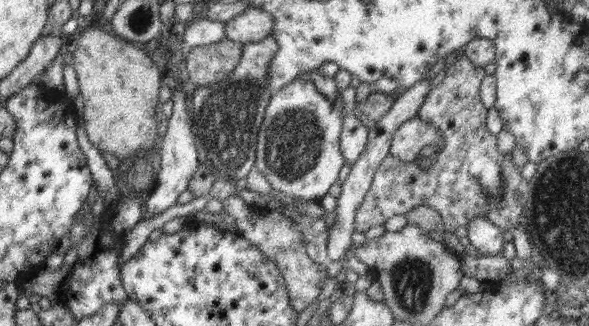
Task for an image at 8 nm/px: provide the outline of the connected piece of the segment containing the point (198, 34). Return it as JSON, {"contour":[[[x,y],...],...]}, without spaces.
{"contour":[[[194,19],[193,23],[185,27],[184,35],[179,40],[182,40],[181,51],[186,51],[191,47],[213,44],[222,39],[226,39],[224,21]]]}

